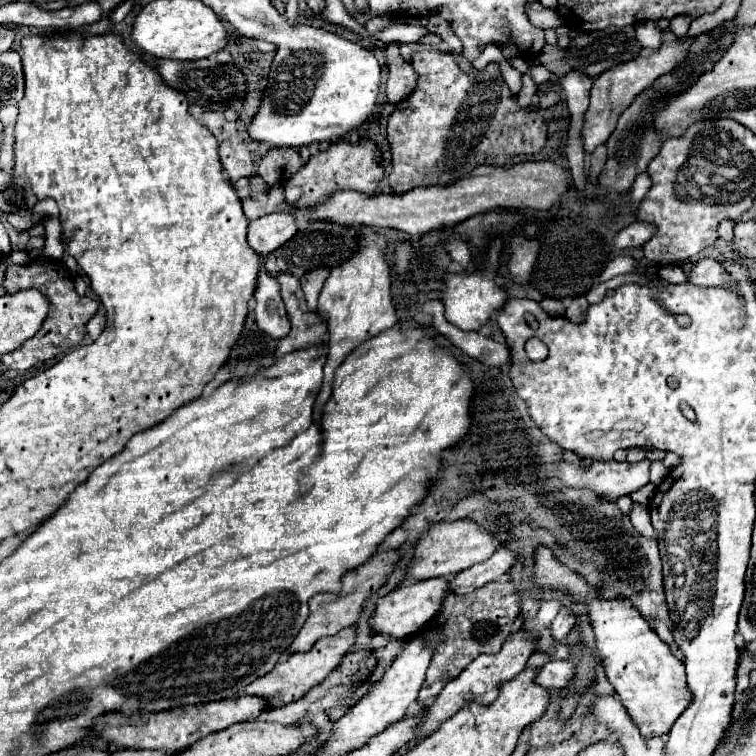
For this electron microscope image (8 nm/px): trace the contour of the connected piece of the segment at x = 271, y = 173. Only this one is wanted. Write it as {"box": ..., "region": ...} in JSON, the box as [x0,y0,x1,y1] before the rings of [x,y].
{"box":[258,147,304,185],"region":[[[280,147],[280,149],[270,149],[266,153],[266,157],[258,165],[258,173],[266,181],[266,185],[278,185],[290,179],[302,165],[304,161],[298,149]]]}

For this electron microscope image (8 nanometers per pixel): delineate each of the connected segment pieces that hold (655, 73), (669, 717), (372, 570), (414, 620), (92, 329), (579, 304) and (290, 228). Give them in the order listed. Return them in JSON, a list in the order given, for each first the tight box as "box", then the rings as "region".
[{"box":[582,33,694,153],"region":[[[664,33],[664,41],[654,55],[648,55],[648,57],[640,55],[638,59],[632,59],[630,63],[620,63],[620,65],[612,67],[610,71],[606,71],[606,75],[602,75],[602,79],[594,81],[592,95],[590,95],[590,107],[584,115],[584,129],[582,129],[584,149],[588,153],[594,151],[598,145],[606,143],[606,139],[610,137],[610,133],[616,127],[620,113],[628,107],[630,99],[634,99],[634,95],[638,95],[642,89],[646,89],[654,79],[658,79],[660,75],[670,71],[670,67],[674,67],[674,63],[678,63],[678,59],[682,59],[682,55],[686,55],[686,47],[690,47],[692,41],[694,39],[680,41],[674,33]]]},{"box":[534,547,692,739],"region":[[[538,547],[536,551],[534,583],[546,591],[568,591],[574,599],[584,601],[596,635],[596,653],[606,667],[606,675],[614,685],[618,699],[646,739],[666,735],[672,729],[674,719],[678,719],[690,705],[692,693],[688,691],[684,663],[672,655],[670,647],[662,639],[658,639],[648,621],[642,619],[626,599],[606,601],[596,597],[596,591],[592,591],[578,573],[564,567],[546,547]]]},{"box":[292,549,400,651],"region":[[[388,549],[388,551],[382,551],[378,555],[374,555],[366,565],[360,565],[358,569],[350,571],[348,575],[344,575],[342,579],[342,591],[338,595],[316,595],[310,599],[310,615],[304,623],[304,627],[300,629],[300,633],[296,635],[294,643],[292,643],[292,651],[310,651],[312,645],[322,639],[322,637],[330,637],[330,635],[336,635],[338,631],[342,631],[344,627],[348,625],[354,625],[362,613],[362,607],[366,603],[366,599],[378,591],[386,581],[388,577],[392,575],[396,563],[400,561],[400,555],[398,555],[398,549]]]},{"box":[370,579,452,639],"region":[[[424,579],[424,581],[410,583],[410,585],[402,585],[378,601],[376,611],[370,619],[370,625],[376,633],[386,633],[392,637],[406,639],[418,633],[440,611],[442,601],[448,593],[452,593],[448,579]]]},{"box":[88,315,106,341],"region":[[[94,315],[94,317],[88,321],[88,335],[90,335],[92,341],[96,341],[98,335],[104,331],[104,327],[106,327],[104,321],[106,321],[104,315]]]},{"box":[566,297,588,323],"region":[[[584,297],[572,299],[570,307],[566,309],[566,319],[570,319],[572,323],[582,323],[582,319],[586,319],[586,309],[588,309],[588,301]]]},{"box":[248,211,298,255],"region":[[[280,211],[264,215],[256,221],[250,221],[248,243],[258,255],[268,255],[274,249],[282,247],[298,231],[298,221],[292,213]]]}]

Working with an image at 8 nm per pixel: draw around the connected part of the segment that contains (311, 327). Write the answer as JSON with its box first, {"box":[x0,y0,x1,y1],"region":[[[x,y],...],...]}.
{"box":[276,273,328,357],"region":[[[282,273],[276,279],[280,283],[282,299],[284,299],[288,319],[290,319],[290,325],[292,325],[290,335],[280,339],[276,357],[288,355],[288,353],[292,353],[296,349],[308,349],[308,347],[320,345],[322,337],[326,337],[324,333],[328,329],[326,329],[326,323],[320,317],[320,313],[308,309],[308,305],[304,301],[300,281],[290,273]]]}

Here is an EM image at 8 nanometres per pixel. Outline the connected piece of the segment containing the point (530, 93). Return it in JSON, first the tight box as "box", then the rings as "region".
{"box":[518,73,538,105],"region":[[[524,73],[524,75],[522,75],[522,89],[520,89],[520,93],[518,93],[520,103],[522,103],[522,105],[528,105],[528,103],[532,101],[532,97],[536,95],[536,91],[538,91],[538,83],[532,79],[530,73]]]}

